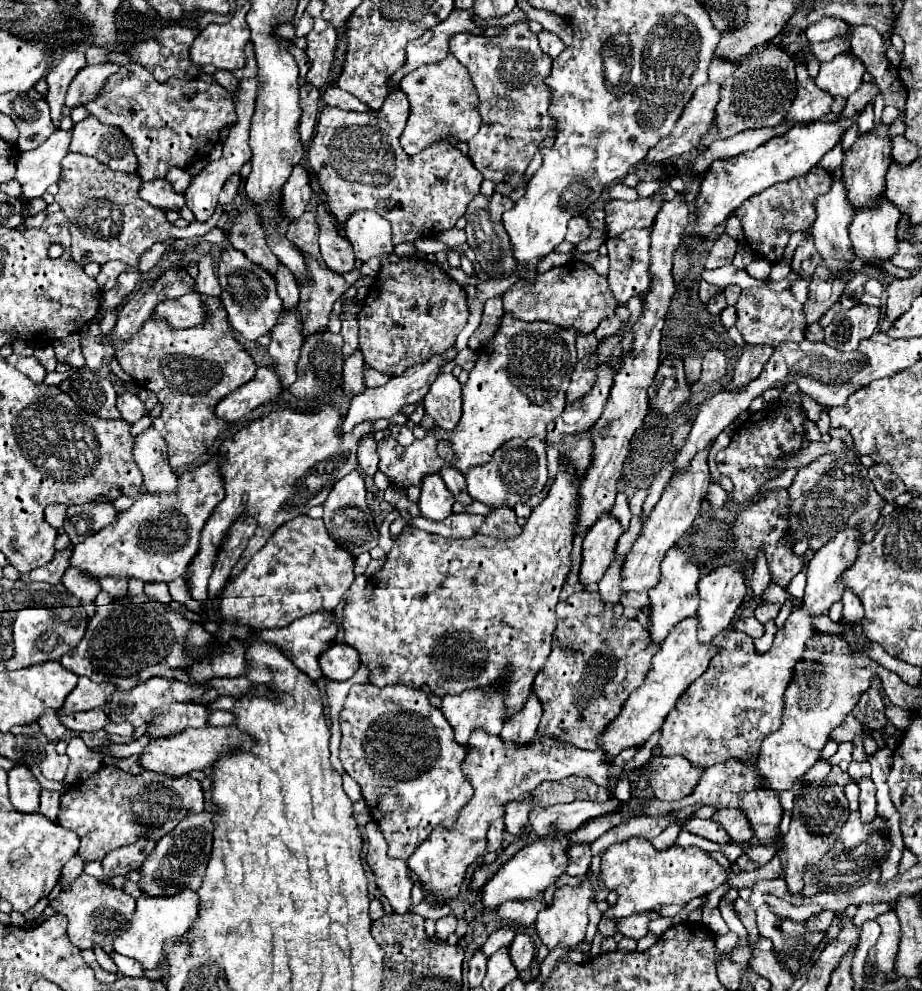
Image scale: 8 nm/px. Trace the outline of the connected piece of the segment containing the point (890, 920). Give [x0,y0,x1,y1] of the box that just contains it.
[866,910,898,974]

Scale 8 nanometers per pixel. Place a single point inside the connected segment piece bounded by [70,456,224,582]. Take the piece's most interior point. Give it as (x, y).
(154, 540)

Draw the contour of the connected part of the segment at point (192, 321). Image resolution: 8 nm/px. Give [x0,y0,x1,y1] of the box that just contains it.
[154,292,208,328]

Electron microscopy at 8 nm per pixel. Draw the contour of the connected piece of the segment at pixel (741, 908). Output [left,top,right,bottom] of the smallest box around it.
[736,898,758,942]

